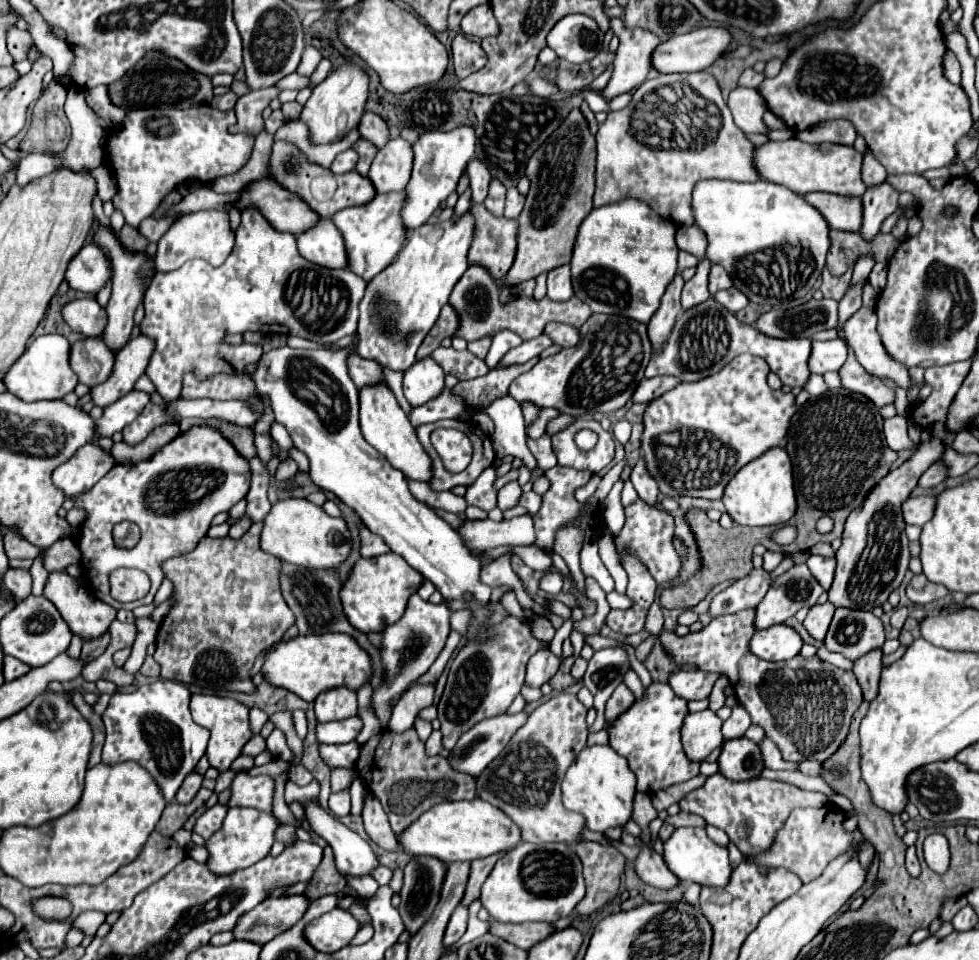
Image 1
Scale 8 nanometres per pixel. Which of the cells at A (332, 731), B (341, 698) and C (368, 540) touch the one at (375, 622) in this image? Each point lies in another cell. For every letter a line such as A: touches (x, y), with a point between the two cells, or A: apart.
A: apart
B: apart
C: touches (375, 555)

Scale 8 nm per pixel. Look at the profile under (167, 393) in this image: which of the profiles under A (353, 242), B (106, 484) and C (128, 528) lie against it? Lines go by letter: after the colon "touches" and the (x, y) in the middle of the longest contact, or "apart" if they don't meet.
A: touches (358, 275)
B: apart
C: apart

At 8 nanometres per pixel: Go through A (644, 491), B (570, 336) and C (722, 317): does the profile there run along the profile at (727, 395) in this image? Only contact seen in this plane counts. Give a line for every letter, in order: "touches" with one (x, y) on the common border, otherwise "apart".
A: touches (650, 474)
B: apart
C: touches (729, 363)

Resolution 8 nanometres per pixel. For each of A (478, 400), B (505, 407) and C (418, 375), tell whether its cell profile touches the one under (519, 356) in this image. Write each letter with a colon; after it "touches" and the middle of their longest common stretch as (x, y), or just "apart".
A: touches (518, 363)
B: apart
C: apart

